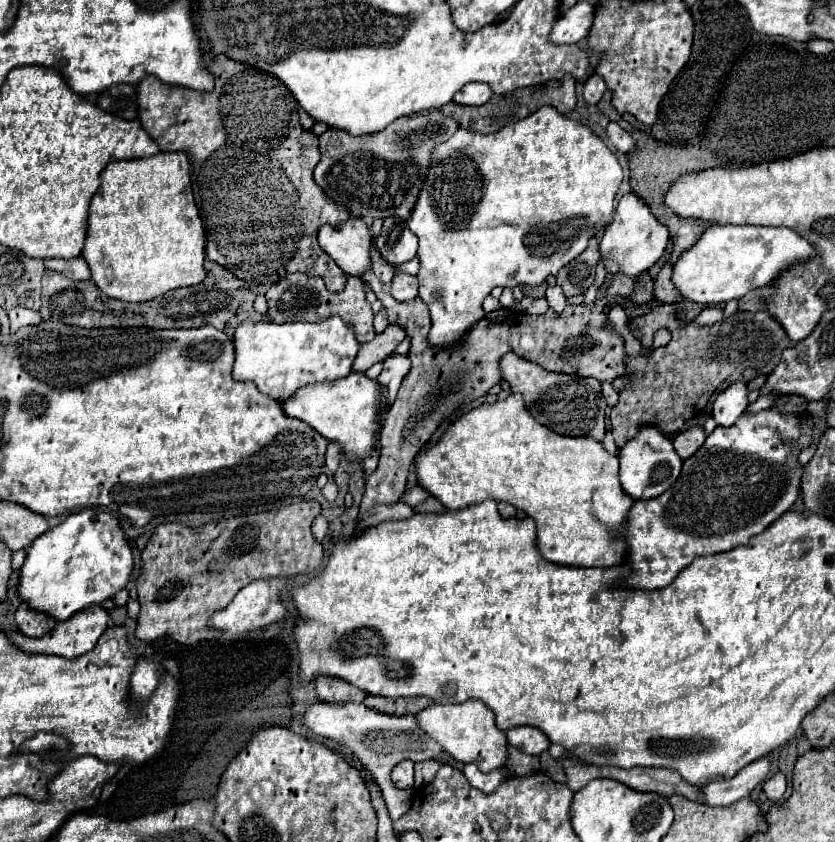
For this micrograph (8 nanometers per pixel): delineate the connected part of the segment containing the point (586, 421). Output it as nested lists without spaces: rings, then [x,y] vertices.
[[[506,353],[500,359],[500,373],[502,379],[510,383],[512,393],[520,393],[524,397],[530,415],[538,423],[546,425],[548,429],[560,435],[572,435],[572,437],[588,435],[596,441],[602,441],[606,433],[606,417],[604,417],[606,401],[602,397],[602,383],[598,379],[552,373],[542,369],[540,365],[520,359],[514,353]]]

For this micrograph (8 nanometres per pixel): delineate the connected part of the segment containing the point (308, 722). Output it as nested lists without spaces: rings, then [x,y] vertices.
[[[318,703],[318,705],[312,705],[304,711],[304,725],[322,737],[330,737],[330,739],[352,749],[352,753],[362,761],[362,765],[378,781],[378,785],[384,793],[388,813],[394,821],[408,812],[414,791],[404,792],[404,790],[395,787],[390,779],[392,769],[404,759],[428,761],[442,753],[442,747],[432,737],[426,737],[426,731],[420,729],[414,715],[402,715],[402,717],[384,715],[380,711],[368,709],[364,703],[346,703],[346,705]]]

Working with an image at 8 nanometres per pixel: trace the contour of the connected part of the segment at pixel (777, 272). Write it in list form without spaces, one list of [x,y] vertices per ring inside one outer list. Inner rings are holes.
[[[710,225],[698,243],[684,251],[674,265],[672,283],[690,301],[726,303],[746,293],[772,285],[794,265],[814,261],[816,249],[794,229],[760,225]]]

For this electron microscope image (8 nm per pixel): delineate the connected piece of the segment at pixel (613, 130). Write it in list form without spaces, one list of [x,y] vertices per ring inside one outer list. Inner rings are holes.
[[[610,123],[608,129],[606,129],[606,133],[608,133],[612,145],[614,145],[618,151],[630,153],[630,151],[636,149],[636,143],[634,143],[632,135],[630,135],[626,129],[622,129],[618,123]]]

